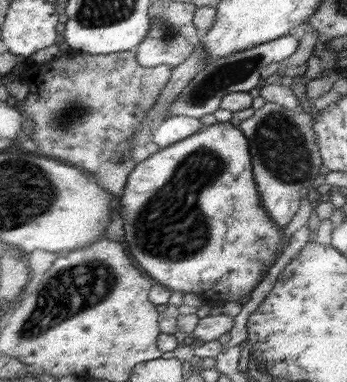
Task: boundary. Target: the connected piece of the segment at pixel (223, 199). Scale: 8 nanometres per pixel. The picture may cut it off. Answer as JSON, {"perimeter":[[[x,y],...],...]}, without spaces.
{"perimeter":[[[229,122],[203,126],[177,143],[138,158],[115,213],[123,219],[125,243],[131,257],[160,286],[183,294],[213,291],[223,302],[237,302],[242,295],[249,296],[284,245],[283,227],[277,227],[261,209],[247,139]]]}

